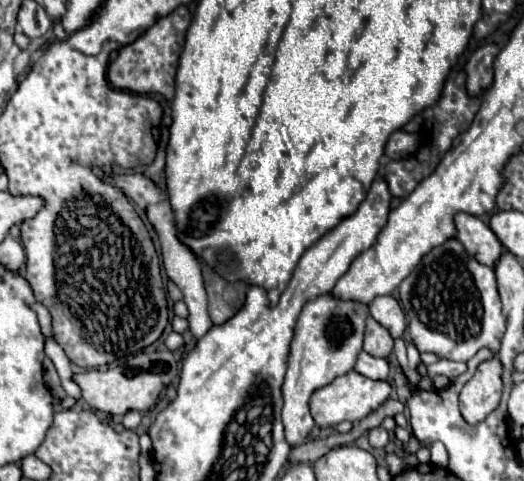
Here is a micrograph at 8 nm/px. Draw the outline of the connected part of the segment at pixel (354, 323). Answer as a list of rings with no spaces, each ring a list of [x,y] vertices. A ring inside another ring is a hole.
[[[332,293],[320,295],[304,305],[296,323],[294,339],[290,345],[288,371],[282,385],[284,437],[292,447],[304,443],[310,429],[314,427],[312,415],[308,411],[310,395],[316,389],[332,383],[336,377],[346,375],[348,371],[354,369],[358,353],[362,351],[362,339],[368,317],[370,317],[370,309],[366,303],[344,301],[334,297]]]

